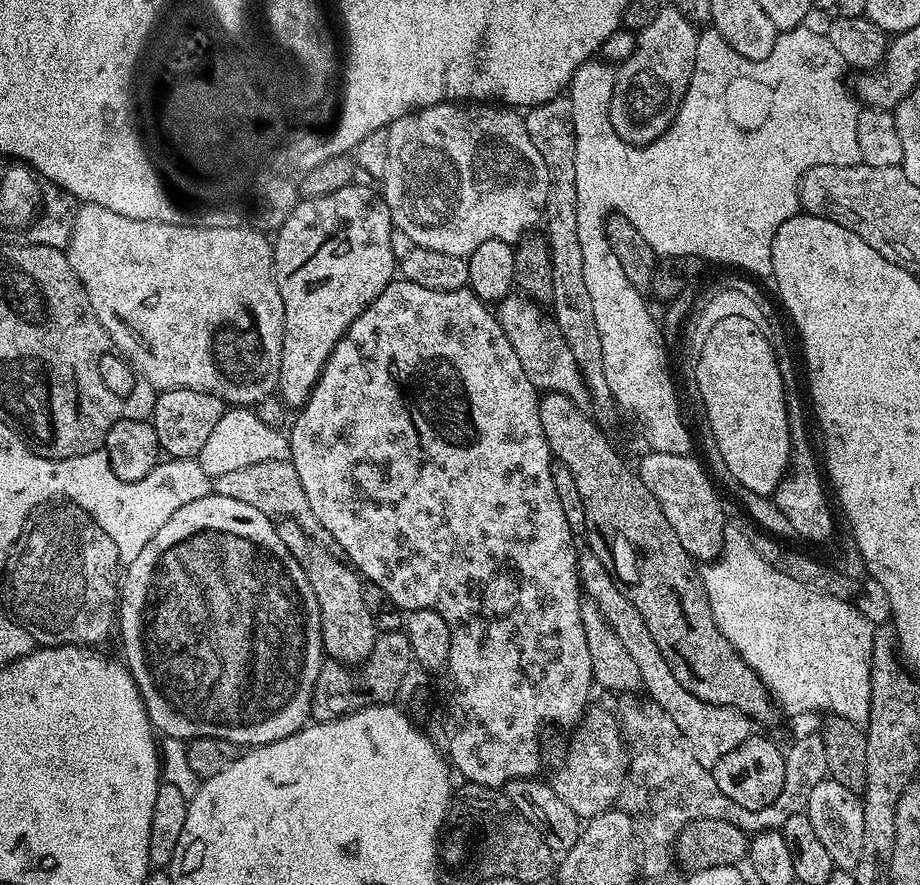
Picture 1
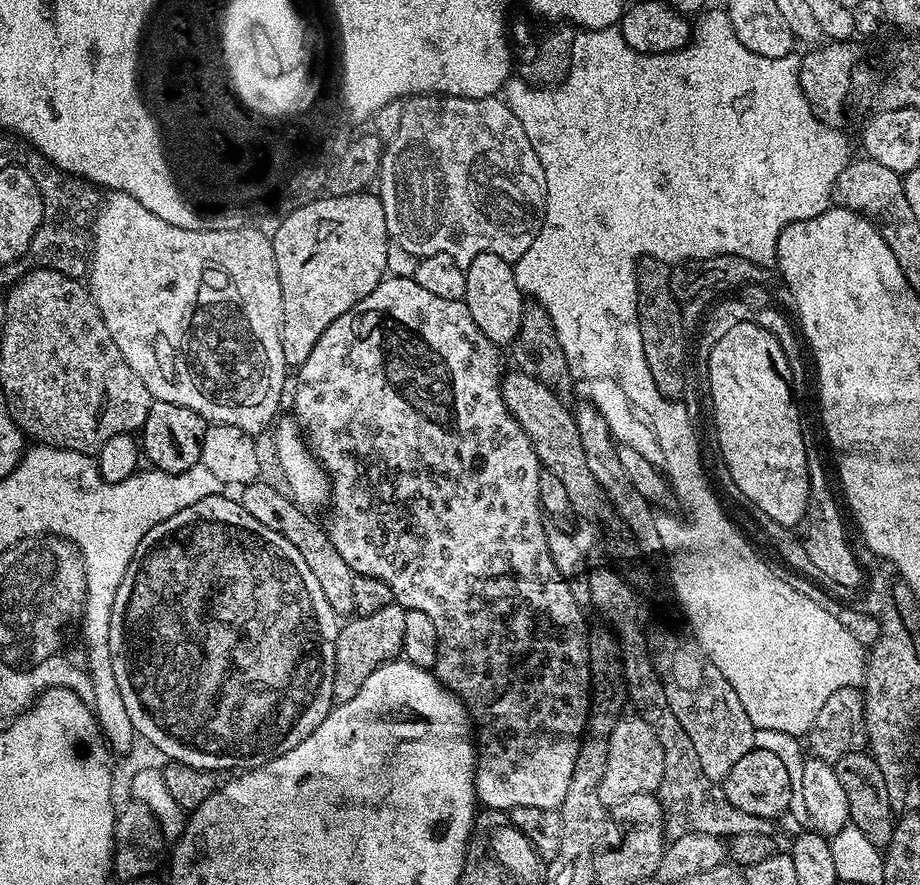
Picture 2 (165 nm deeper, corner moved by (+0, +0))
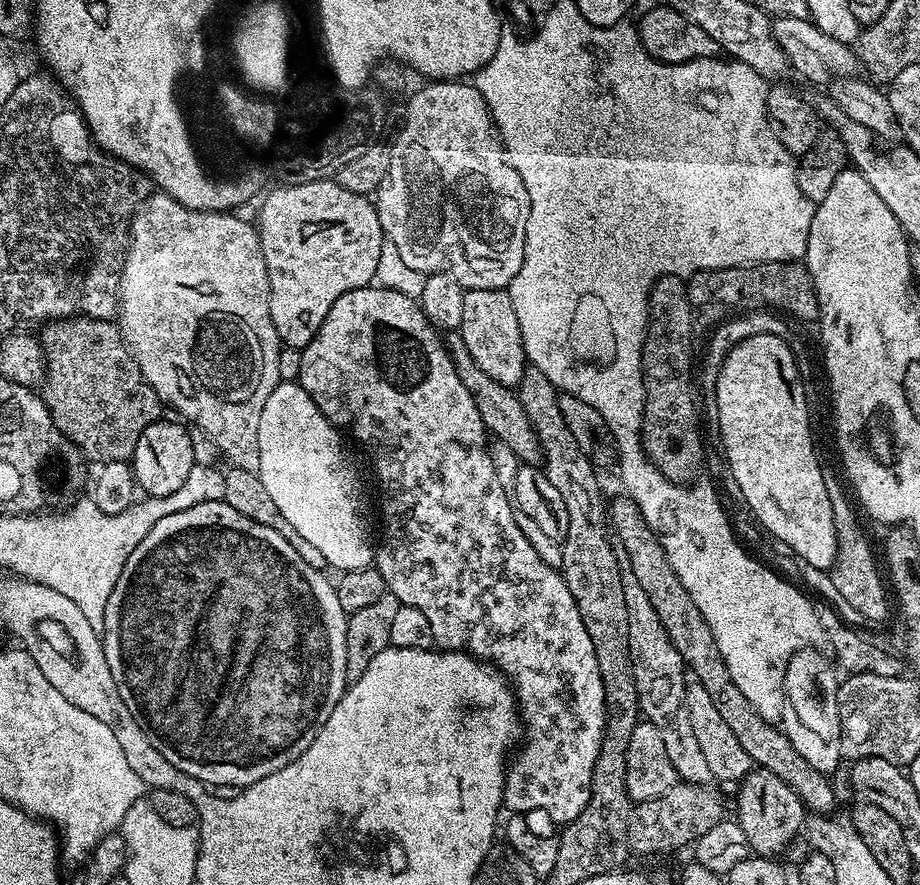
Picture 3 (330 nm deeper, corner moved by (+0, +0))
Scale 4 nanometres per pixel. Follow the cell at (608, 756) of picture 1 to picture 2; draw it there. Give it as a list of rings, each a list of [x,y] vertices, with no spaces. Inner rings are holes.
[[[628,714],[616,721],[610,734],[610,751],[606,754],[606,770],[598,794],[608,809],[618,806],[630,794],[656,794],[663,776],[663,746],[656,730],[646,723],[639,714]]]

